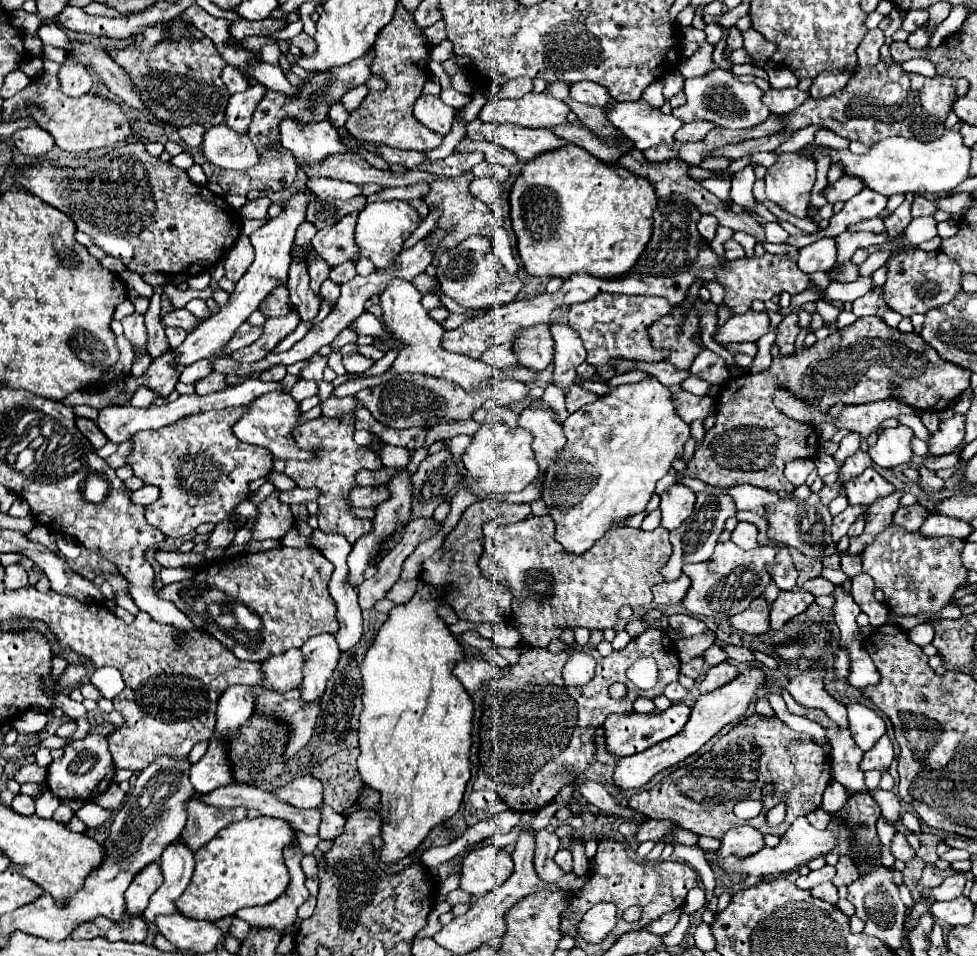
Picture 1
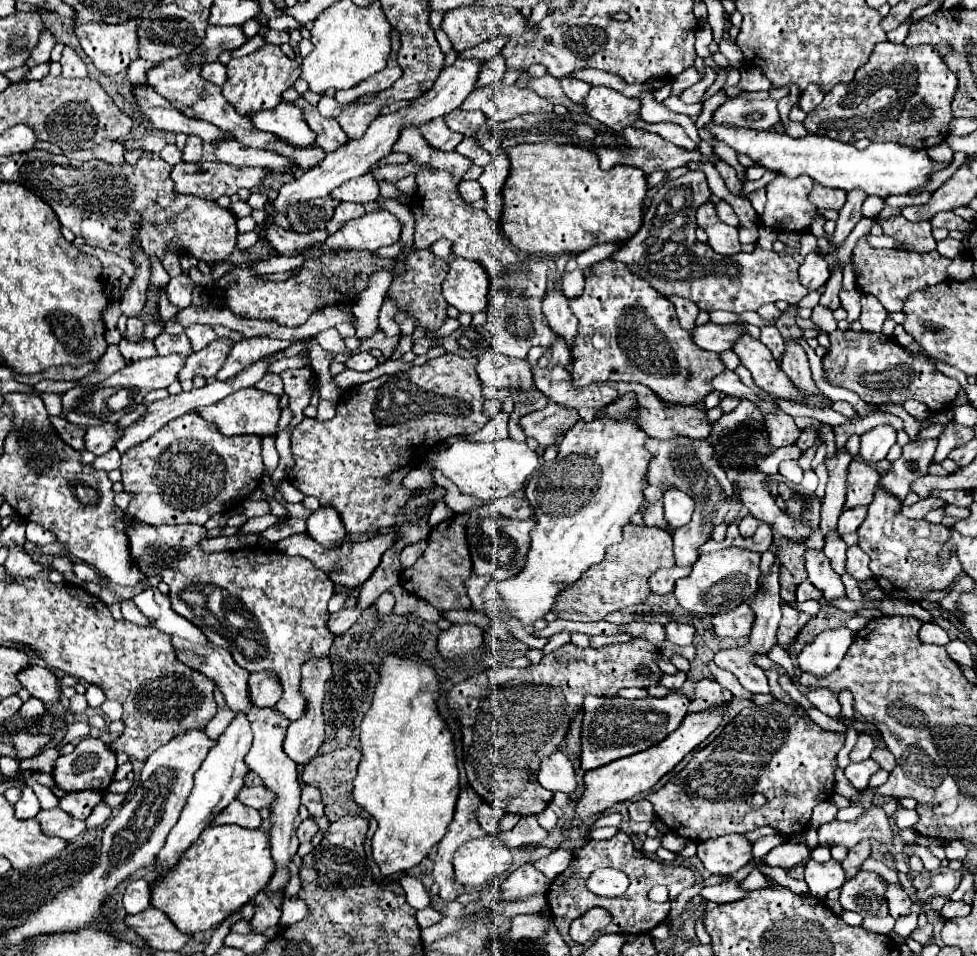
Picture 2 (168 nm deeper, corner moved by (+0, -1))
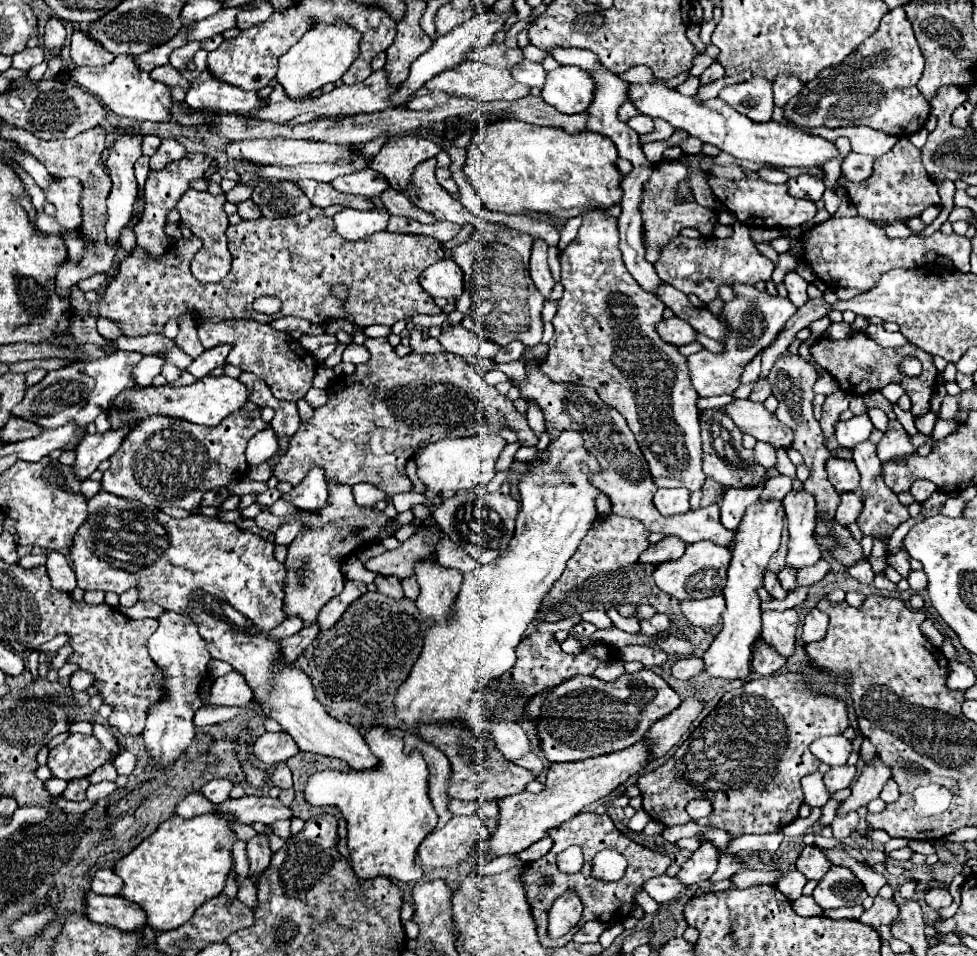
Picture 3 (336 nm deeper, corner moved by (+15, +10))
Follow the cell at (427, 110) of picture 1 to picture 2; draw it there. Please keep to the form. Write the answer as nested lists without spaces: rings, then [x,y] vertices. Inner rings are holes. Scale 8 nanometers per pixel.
[[[443,117],[431,119],[431,123],[423,123],[423,127],[419,127],[419,131],[423,133],[423,137],[427,139],[429,145],[443,149],[443,151],[453,151],[459,145],[459,141],[463,139],[463,135],[451,131],[447,127],[447,123],[443,123]]]

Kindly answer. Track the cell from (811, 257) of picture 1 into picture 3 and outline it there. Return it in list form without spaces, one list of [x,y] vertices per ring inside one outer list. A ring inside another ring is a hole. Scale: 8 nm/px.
[[[796,272],[786,274],[784,286],[786,286],[786,290],[788,290],[788,300],[790,300],[796,308],[800,308],[800,306],[808,300],[808,294],[806,294],[808,282],[806,282],[802,276],[798,276]]]

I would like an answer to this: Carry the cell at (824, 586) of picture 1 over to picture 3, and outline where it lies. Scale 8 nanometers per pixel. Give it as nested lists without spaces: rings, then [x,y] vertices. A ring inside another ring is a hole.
[[[788,566],[788,568],[780,570],[780,572],[778,572],[778,580],[780,580],[782,588],[790,590],[790,588],[796,584],[796,570],[794,570],[792,566]]]

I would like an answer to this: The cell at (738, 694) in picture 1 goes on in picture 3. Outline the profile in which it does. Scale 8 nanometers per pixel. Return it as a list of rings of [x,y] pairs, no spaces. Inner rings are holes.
[[[644,742],[634,744],[632,748],[612,752],[598,758],[586,758],[580,762],[566,762],[566,764],[550,764],[546,772],[546,784],[540,794],[520,792],[516,796],[506,796],[498,800],[500,814],[496,830],[490,834],[486,842],[482,842],[476,850],[476,856],[504,856],[504,854],[518,854],[544,838],[550,828],[560,826],[562,822],[574,818],[592,802],[606,798],[612,794],[620,784],[624,784],[630,776],[644,770],[648,764],[648,748]]]

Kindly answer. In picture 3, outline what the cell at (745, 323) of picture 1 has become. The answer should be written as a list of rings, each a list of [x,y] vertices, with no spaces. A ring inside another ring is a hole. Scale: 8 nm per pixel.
[[[668,318],[668,320],[660,320],[660,324],[656,324],[656,332],[660,332],[662,340],[674,346],[682,346],[688,342],[694,342],[696,330],[690,328],[684,320],[680,318]]]

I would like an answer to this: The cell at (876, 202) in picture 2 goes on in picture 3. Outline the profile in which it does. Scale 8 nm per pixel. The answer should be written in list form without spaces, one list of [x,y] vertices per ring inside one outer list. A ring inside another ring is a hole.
[[[900,138],[890,152],[876,158],[874,172],[868,180],[862,180],[860,184],[852,184],[844,180],[844,176],[840,176],[840,184],[844,184],[848,198],[856,206],[858,214],[868,220],[892,222],[892,220],[914,218],[914,216],[920,216],[922,210],[926,210],[928,206],[934,206],[940,202],[936,184],[930,180],[920,160],[920,150],[912,146],[908,138]]]

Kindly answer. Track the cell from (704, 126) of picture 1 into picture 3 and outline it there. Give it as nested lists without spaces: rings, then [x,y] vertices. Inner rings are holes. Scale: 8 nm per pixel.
[[[642,114],[630,118],[630,120],[628,120],[628,126],[630,126],[634,132],[638,132],[640,136],[642,136],[642,134],[648,134],[648,132],[654,130],[654,122],[652,122],[652,118],[650,118],[650,116],[642,116]]]

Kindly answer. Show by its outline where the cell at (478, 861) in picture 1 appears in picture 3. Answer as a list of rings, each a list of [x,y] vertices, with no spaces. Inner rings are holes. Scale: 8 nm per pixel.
[[[452,816],[446,826],[434,830],[418,846],[418,856],[426,866],[454,866],[476,854],[476,846],[488,838],[482,820],[472,816]]]

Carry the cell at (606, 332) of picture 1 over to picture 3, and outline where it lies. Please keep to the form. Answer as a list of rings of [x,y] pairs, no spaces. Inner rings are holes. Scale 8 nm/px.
[[[588,208],[582,218],[584,222],[578,236],[560,254],[564,296],[552,320],[554,336],[548,342],[548,360],[540,364],[540,368],[544,374],[552,376],[554,382],[576,382],[594,388],[604,404],[616,408],[626,418],[648,460],[654,482],[666,484],[668,488],[684,486],[694,492],[704,486],[706,478],[702,472],[698,394],[692,388],[686,358],[676,346],[660,340],[654,330],[654,324],[662,320],[664,304],[646,292],[626,270],[618,248],[618,218],[610,216],[604,208]]]

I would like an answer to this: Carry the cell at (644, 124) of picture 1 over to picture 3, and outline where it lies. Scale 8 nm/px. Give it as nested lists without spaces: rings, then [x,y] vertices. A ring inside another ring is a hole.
[[[558,66],[548,72],[542,98],[562,114],[580,114],[592,102],[596,84],[578,66]]]

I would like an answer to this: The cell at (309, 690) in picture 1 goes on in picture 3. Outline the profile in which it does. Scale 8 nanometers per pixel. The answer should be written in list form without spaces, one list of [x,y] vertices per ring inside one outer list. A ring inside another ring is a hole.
[[[266,732],[254,744],[254,756],[256,756],[256,760],[260,764],[266,764],[266,766],[284,762],[284,760],[296,756],[296,752],[298,752],[296,742],[288,734]]]

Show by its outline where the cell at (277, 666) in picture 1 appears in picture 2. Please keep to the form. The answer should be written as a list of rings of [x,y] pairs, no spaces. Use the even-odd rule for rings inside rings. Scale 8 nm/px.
[[[259,671],[251,673],[249,677],[249,693],[255,705],[273,707],[273,703],[279,701],[279,695],[283,695],[283,687],[279,687],[279,679],[275,679],[275,673]]]

